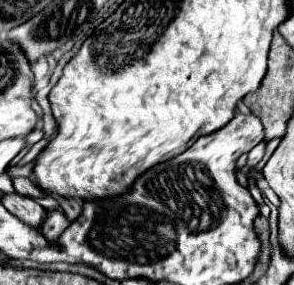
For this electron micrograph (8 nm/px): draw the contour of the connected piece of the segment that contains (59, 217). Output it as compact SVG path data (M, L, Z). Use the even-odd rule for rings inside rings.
M55 208L55 210L49 210L47 218L43 220L43 226L41 226L41 232L47 240L57 240L59 234L69 226L69 220L65 216L65 212L61 208Z

